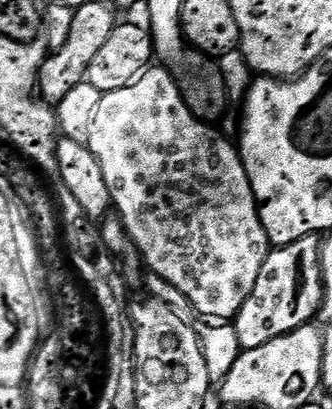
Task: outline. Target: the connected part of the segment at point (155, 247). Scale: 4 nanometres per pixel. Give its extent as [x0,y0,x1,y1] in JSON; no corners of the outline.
[86,67,270,323]

